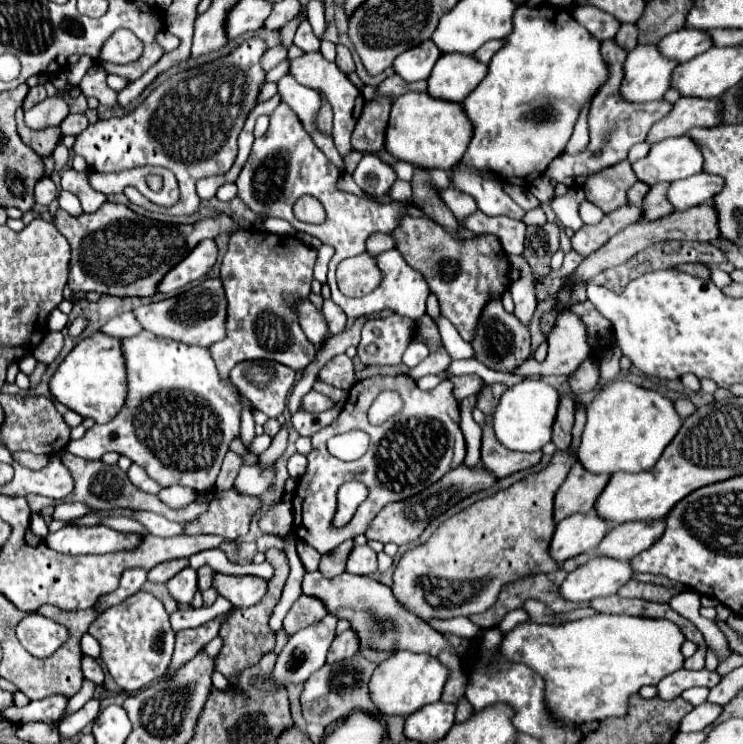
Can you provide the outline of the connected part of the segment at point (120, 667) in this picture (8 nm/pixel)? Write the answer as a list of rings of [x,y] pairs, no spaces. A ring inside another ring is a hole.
[[[137,591],[123,603],[101,613],[91,623],[89,633],[101,643],[101,659],[123,691],[139,691],[165,675],[175,645],[175,633],[169,625],[169,613],[155,595]]]

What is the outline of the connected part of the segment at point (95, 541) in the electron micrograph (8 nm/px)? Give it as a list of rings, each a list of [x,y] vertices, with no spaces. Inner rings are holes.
[[[105,525],[95,527],[63,527],[45,537],[45,543],[57,553],[87,555],[87,553],[111,553],[121,549],[133,549],[139,543],[135,533],[119,533]]]

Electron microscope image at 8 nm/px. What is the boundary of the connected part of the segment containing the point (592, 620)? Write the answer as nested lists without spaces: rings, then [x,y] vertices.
[[[591,615],[563,625],[519,623],[503,635],[499,655],[511,663],[523,663],[537,671],[545,681],[545,703],[551,717],[565,725],[579,725],[585,721],[603,721],[625,717],[629,697],[643,685],[657,685],[659,679],[683,667],[681,643],[685,641],[677,625],[667,619],[645,619],[627,615]]]

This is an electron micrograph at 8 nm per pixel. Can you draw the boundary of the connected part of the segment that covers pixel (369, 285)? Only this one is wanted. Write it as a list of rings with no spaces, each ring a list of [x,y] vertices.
[[[369,253],[349,257],[337,267],[337,285],[347,297],[361,297],[381,285],[381,269]]]

